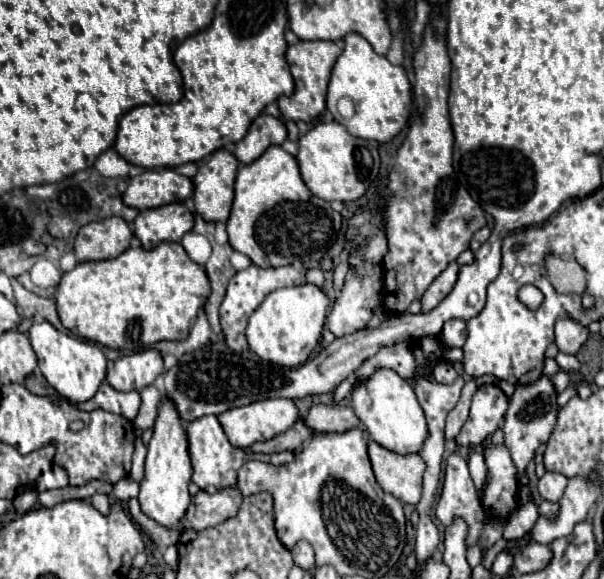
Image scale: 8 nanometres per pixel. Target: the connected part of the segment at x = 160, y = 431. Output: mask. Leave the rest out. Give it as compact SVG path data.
M169 396L161 398L161 404L157 408L157 418L155 418L155 426L153 426L153 438L147 446L147 458L145 458L145 478L141 482L141 490L139 490L139 504L141 510L157 520L163 526L175 528L179 532L183 532L181 528L181 518L185 516L185 510L191 502L189 496L189 482L191 482L191 456L189 456L189 440L187 440L187 432L181 424L181 416L175 408L175 402Z

